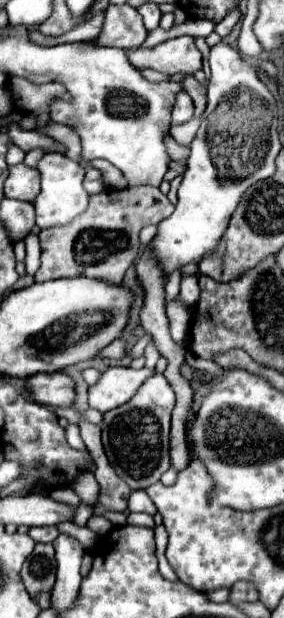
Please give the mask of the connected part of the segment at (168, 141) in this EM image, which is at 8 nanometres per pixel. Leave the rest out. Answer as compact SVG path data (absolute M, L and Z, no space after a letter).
M166 134L164 144L166 146L168 155L172 160L180 161L183 159L187 159L189 157L190 154L189 148L178 145L170 134Z

